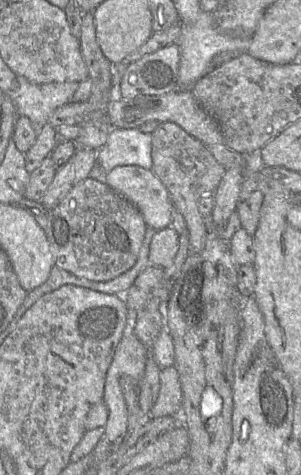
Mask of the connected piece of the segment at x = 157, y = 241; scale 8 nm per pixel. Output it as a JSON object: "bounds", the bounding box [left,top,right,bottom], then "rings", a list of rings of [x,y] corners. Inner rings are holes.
{"bounds":[149,227,179,269],"rings":[[[172,227],[157,230],[149,246],[149,263],[161,269],[170,268],[178,248],[179,235]]]}

